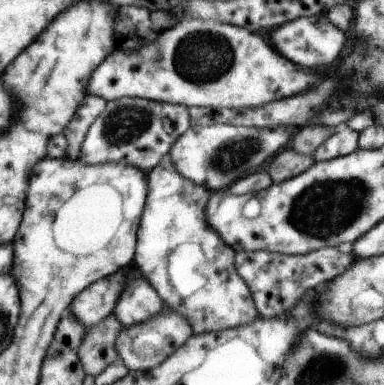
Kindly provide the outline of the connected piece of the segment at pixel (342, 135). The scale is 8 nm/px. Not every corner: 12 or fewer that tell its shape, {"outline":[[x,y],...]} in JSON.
{"outline":[[338,124],[313,156],[323,162],[359,149],[359,132]]}

